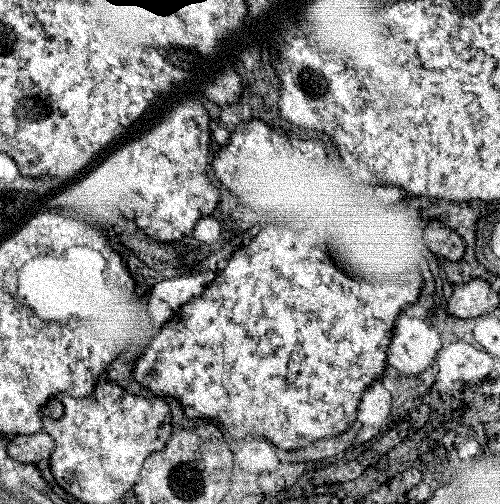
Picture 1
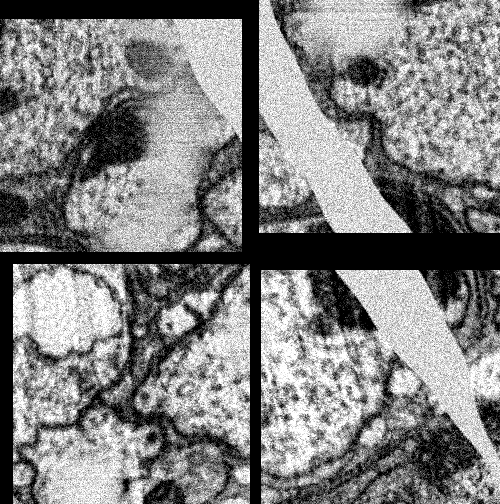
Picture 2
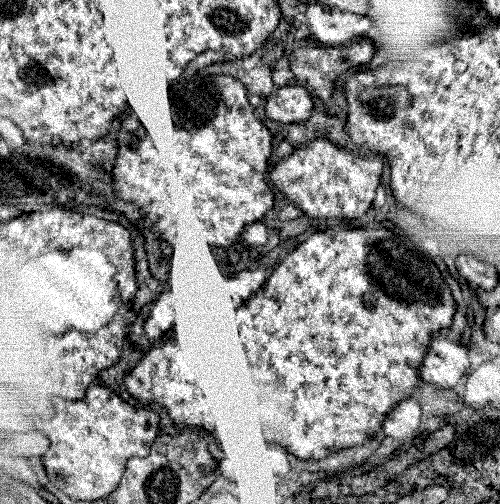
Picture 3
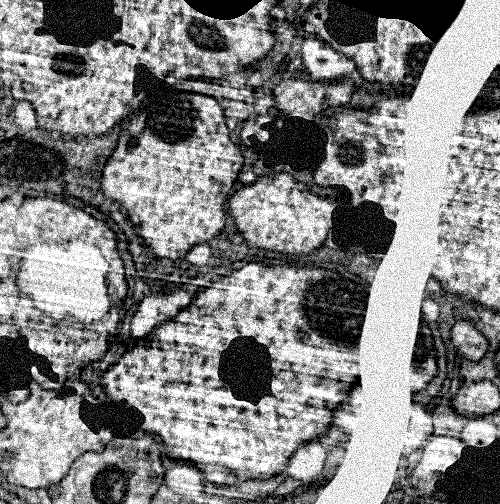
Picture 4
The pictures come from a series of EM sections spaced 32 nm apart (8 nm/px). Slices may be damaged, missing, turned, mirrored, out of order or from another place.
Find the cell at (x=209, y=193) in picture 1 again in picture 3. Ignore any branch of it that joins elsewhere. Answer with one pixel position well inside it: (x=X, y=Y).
(x=195, y=157)

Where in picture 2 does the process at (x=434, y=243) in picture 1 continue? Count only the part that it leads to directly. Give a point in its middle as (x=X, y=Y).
(x=483, y=222)

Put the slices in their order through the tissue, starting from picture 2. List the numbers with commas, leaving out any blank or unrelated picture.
2, 3, 4, 1

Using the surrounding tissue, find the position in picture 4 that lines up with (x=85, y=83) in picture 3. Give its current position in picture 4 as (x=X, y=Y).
(x=112, y=79)

